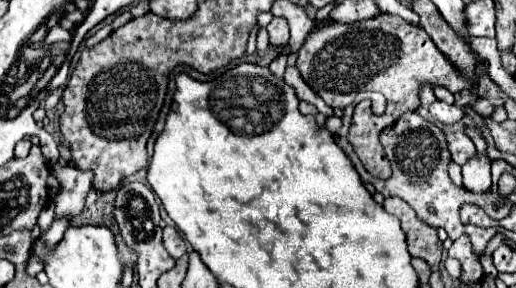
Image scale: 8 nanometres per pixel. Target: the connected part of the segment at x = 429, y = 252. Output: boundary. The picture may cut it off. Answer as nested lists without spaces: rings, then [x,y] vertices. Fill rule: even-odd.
[[[385,198],[383,208],[401,220],[401,228],[409,244],[409,254],[415,258],[423,258],[429,266],[439,264],[443,246],[437,236],[437,230],[423,224],[417,218],[415,210],[411,210],[411,206],[407,206],[407,202],[403,202],[401,198]]]

